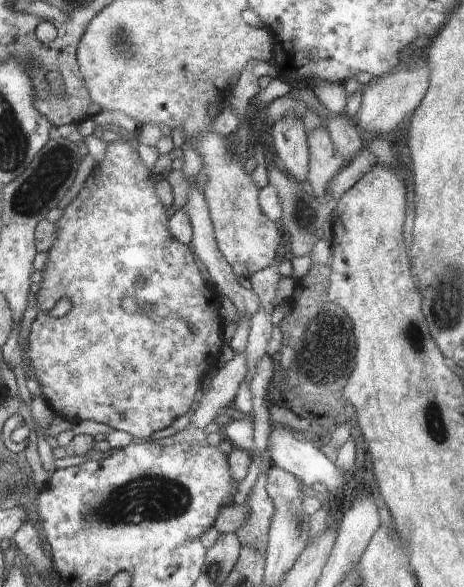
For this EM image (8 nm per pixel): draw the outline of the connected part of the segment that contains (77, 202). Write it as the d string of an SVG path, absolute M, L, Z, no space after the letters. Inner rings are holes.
M122 134L122 140L114 140L107 145L105 154L86 177L78 195L63 209L61 219L58 221L58 239L48 252L49 259L42 270L43 281L36 304L40 311L32 324L28 357L30 357L38 375L38 381L43 387L43 395L57 417L62 417L74 424L90 419L90 421L104 423L114 430L125 431L134 439L148 440L150 433L166 429L174 419L178 419L180 415L190 411L192 403L196 403L194 397L196 397L202 377L206 373L213 373L216 370L214 361L218 359L218 353L220 353L221 297L216 297L216 293L204 283L204 279L200 276L198 267L194 263L194 257L186 244L168 233L168 215L166 215L164 205L156 197L158 174L144 164L140 155L136 153L136 149L132 149L130 142L124 141L124 136L126 135ZM62 297L66 297L72 303L72 308L67 315L54 317L52 309L60 303ZM124 298L138 299L142 305L142 311L136 315L128 315L123 308Z

